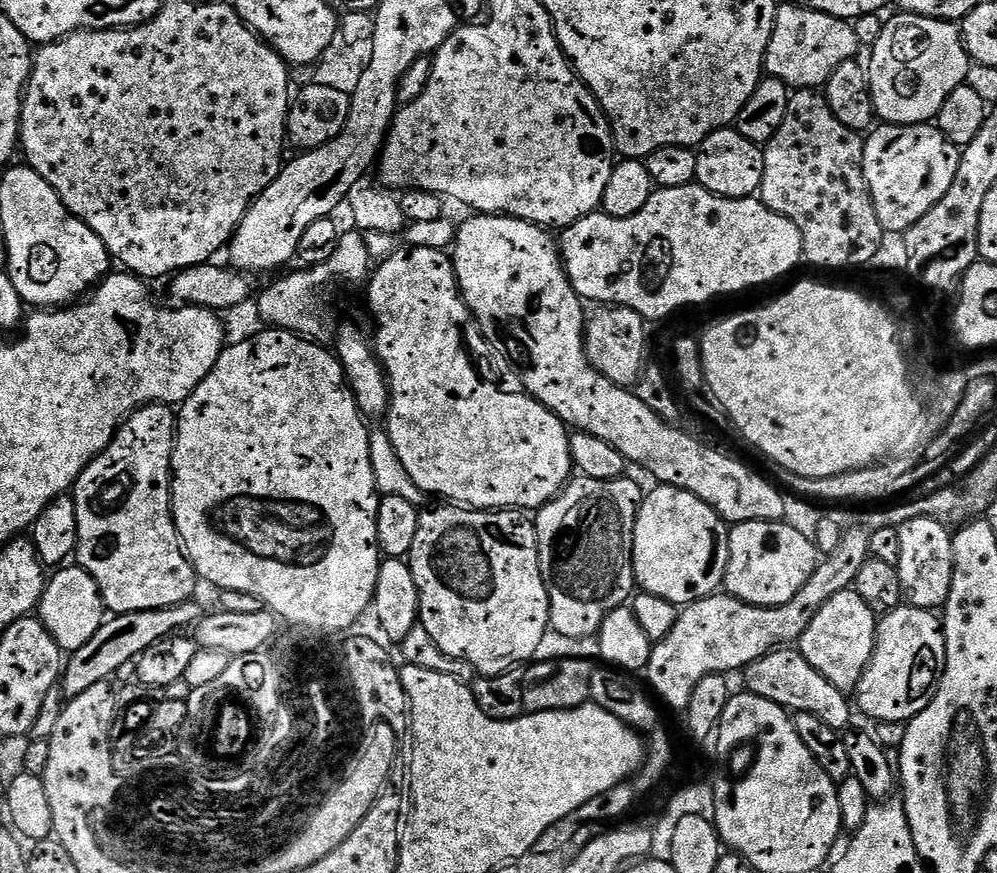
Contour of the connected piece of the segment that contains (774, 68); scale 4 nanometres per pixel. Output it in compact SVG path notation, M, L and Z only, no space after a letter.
M781 3L776 10L776 21L770 38L770 46L764 59L765 73L773 80L780 80L789 89L819 89L827 84L830 74L842 66L842 62L857 59L862 45L854 34L852 24L839 20L825 12L809 8L797 8L795 3Z

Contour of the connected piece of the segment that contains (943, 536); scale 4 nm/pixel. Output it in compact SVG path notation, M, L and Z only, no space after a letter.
M929 516L914 518L899 530L902 538L902 558L898 567L905 601L913 608L943 609L950 598L956 569L952 545L953 533Z

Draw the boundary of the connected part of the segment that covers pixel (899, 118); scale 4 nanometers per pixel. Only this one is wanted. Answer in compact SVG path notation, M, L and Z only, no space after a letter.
M900 12L892 21L889 19L885 23L878 42L871 45L870 52L872 57L866 60L868 89L876 115L883 123L914 125L933 121L946 98L950 98L953 90L968 78L970 61L968 51L964 48L964 37L951 20L922 18L909 12Z

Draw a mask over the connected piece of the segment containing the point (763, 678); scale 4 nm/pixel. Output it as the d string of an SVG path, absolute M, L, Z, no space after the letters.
M781 646L774 652L767 652L743 669L743 676L743 687L747 691L758 694L758 698L770 698L770 702L787 708L789 713L814 714L814 718L822 718L826 726L837 730L849 727L848 719L854 713L849 697L840 692L838 686L826 682L826 678L822 678L822 674L818 674L818 670L814 670L814 666L810 666L810 662L806 662L804 655L795 647Z

